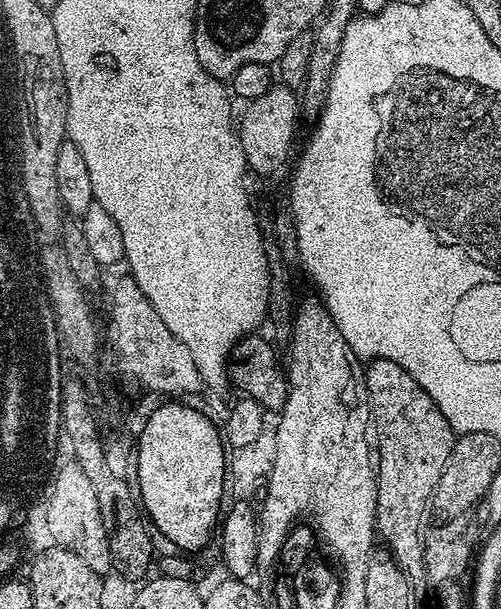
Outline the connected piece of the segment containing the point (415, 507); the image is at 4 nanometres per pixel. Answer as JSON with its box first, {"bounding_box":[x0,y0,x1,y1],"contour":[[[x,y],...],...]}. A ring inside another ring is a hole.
{"bounding_box":[366,359,457,580],"contour":[[[388,359],[366,364],[367,395],[371,399],[373,435],[377,440],[377,509],[375,530],[412,580],[424,578],[423,532],[431,494],[441,481],[457,432],[445,421],[433,397],[417,385],[401,365]]]}

